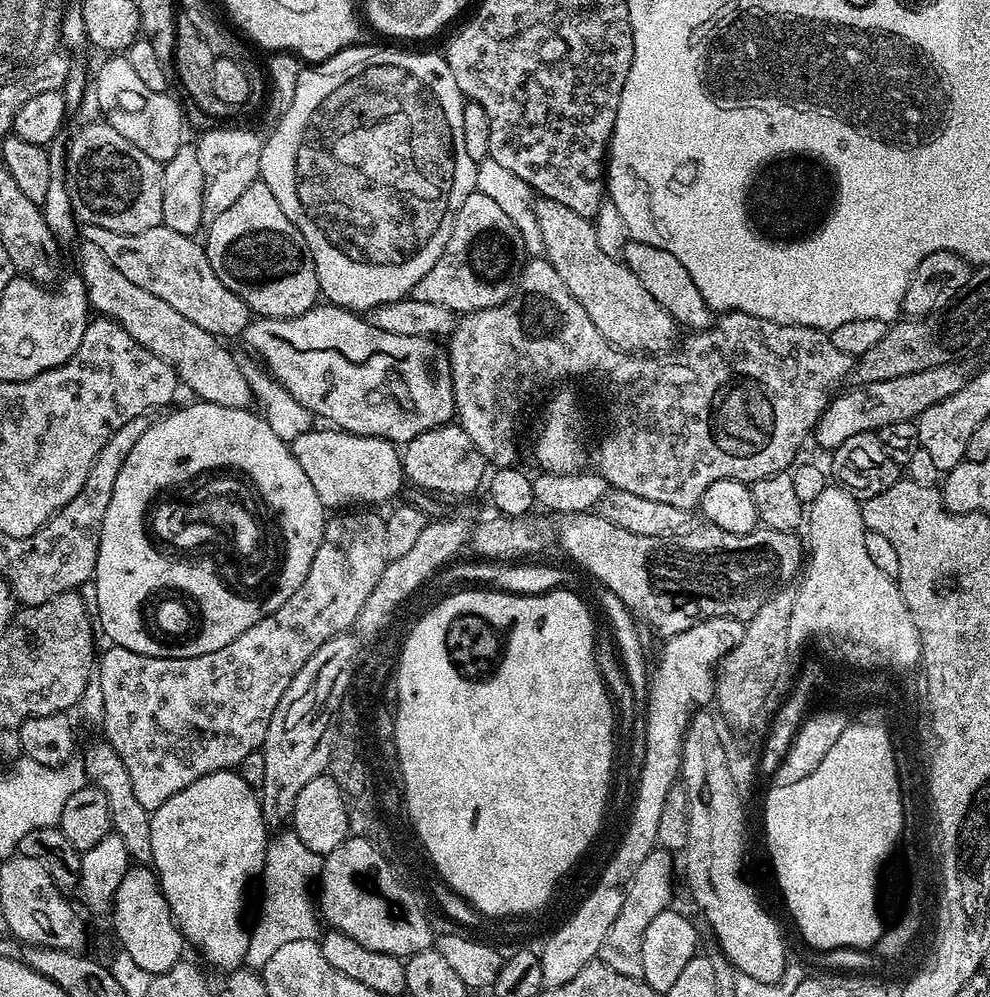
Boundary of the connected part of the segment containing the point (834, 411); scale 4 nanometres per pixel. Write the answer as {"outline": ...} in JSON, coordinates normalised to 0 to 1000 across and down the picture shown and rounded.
{"outline":[[[967,363],[943,367],[939,371],[927,371],[927,375],[915,375],[911,379],[895,379],[895,383],[883,383],[876,387],[861,387],[858,393],[849,392],[836,402],[828,421],[822,430],[822,441],[833,451],[851,447],[855,439],[863,439],[863,435],[885,433],[891,427],[899,427],[899,423],[924,421],[939,407],[952,403],[952,399],[960,399],[960,395],[968,395],[972,387],[984,376],[977,364]]]}

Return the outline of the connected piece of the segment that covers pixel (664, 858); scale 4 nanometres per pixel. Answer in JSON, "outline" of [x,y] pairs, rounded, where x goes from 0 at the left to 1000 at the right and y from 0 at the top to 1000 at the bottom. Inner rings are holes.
{"outline":[[[661,853],[644,873],[640,873],[638,882],[632,888],[628,913],[624,921],[612,933],[604,962],[616,973],[632,979],[648,980],[648,940],[653,938],[653,929],[664,917],[669,917],[680,906],[679,904],[679,863],[680,856],[674,853]]]}

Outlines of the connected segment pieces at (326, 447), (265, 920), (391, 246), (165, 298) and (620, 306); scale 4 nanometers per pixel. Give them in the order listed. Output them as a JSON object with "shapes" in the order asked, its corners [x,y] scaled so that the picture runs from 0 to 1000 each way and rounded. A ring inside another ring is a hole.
{"shapes":[[[[316,429],[311,434],[301,437],[293,445],[293,455],[300,468],[307,471],[329,510],[347,512],[363,508],[382,508],[380,506],[398,498],[405,487],[408,487],[406,457],[397,443],[380,437],[358,436],[340,429],[328,430]]],[[[287,832],[280,836],[271,846],[264,875],[267,887],[267,902],[252,932],[246,967],[254,974],[264,974],[274,958],[290,945],[320,944],[325,937],[325,927],[313,891],[322,882],[327,860],[313,853],[299,835]],[[323,927],[324,931],[323,931]]],[[[364,42],[355,48],[345,49],[341,54],[337,54],[333,59],[320,63],[318,66],[304,67],[301,74],[301,90],[297,90],[297,102],[293,102],[291,109],[278,121],[279,129],[273,134],[270,133],[267,149],[263,155],[262,180],[269,187],[273,187],[273,195],[277,195],[277,199],[281,199],[281,207],[285,207],[289,219],[293,219],[293,223],[297,223],[297,227],[301,227],[305,239],[311,244],[311,250],[317,259],[317,271],[321,275],[323,291],[330,304],[339,305],[342,309],[349,309],[361,315],[368,315],[384,305],[407,301],[415,294],[416,288],[432,274],[434,267],[438,267],[438,263],[442,263],[446,251],[451,251],[451,239],[455,239],[455,231],[459,227],[459,219],[463,215],[463,211],[467,211],[467,203],[471,203],[473,196],[481,192],[482,161],[473,157],[471,142],[467,139],[467,110],[470,103],[469,95],[463,90],[463,82],[459,82],[459,74],[455,74],[455,66],[449,62],[447,55],[441,53],[439,56],[436,52],[399,52],[396,48],[383,48],[380,44]]],[[[166,224],[143,231],[143,235],[130,237],[87,225],[83,229],[83,241],[95,243],[95,247],[99,247],[99,251],[103,251],[103,255],[107,255],[107,260],[115,266],[115,271],[135,283],[135,287],[143,287],[143,291],[148,291],[151,295],[160,295],[164,303],[176,307],[180,315],[192,319],[196,327],[204,327],[204,331],[216,338],[245,338],[248,327],[257,320],[248,303],[244,303],[236,291],[228,291],[228,287],[220,283],[220,275],[216,275],[216,267],[212,267],[205,244],[198,237],[180,235],[180,231],[172,231]]],[[[548,199],[540,202],[541,222],[543,231],[547,235],[547,245],[549,247],[548,256],[564,271],[564,279],[572,283],[572,291],[584,299],[588,311],[596,315],[596,323],[604,327],[604,335],[612,339],[621,349],[628,353],[637,353],[639,355],[671,355],[679,344],[682,346],[683,332],[685,326],[683,321],[676,313],[669,311],[665,303],[661,303],[661,298],[640,279],[640,275],[625,260],[622,261],[606,246],[606,237],[602,234],[602,229],[597,220],[588,215],[580,215],[573,207],[568,207],[559,201]]]]}

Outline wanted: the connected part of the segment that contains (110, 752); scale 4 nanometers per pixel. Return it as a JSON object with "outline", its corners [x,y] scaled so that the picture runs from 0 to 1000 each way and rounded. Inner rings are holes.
{"outline":[[[98,740],[85,754],[83,759],[85,777],[99,792],[107,796],[110,805],[111,818],[113,820],[112,834],[127,845],[127,853],[130,860],[138,868],[149,869],[154,866],[154,854],[152,853],[152,815],[148,814],[135,796],[135,788],[131,786],[131,775],[127,772],[123,760],[119,760],[119,752],[111,748],[109,743]]]}

